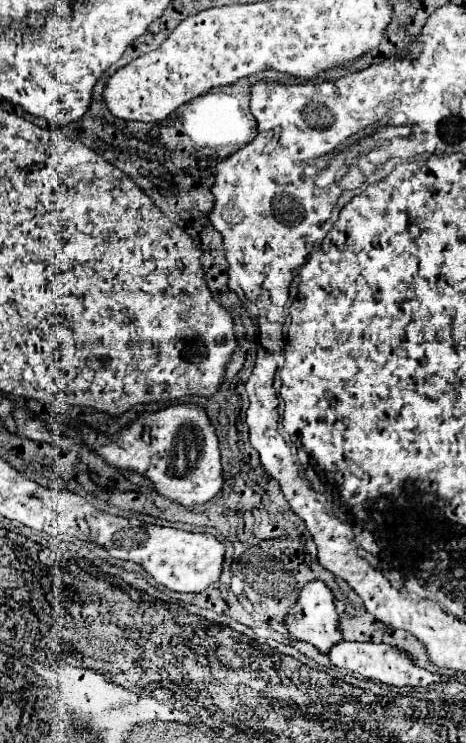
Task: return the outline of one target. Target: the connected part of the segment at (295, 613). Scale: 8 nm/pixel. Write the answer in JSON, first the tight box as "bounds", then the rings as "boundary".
{"bounds":[284,580,340,652],"boundary":[[[318,580],[308,582],[300,594],[298,600],[288,608],[286,618],[284,618],[286,630],[290,632],[292,638],[296,640],[304,640],[308,644],[312,644],[314,648],[318,648],[320,652],[328,652],[328,646],[334,646],[336,642],[340,642],[340,634],[336,630],[336,608],[332,602],[332,592]]]}

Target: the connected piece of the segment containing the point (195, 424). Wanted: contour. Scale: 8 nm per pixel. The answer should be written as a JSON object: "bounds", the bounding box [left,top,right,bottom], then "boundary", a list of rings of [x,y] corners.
{"bounds":[86,404,224,506],"boundary":[[[176,404],[160,412],[140,414],[140,418],[134,424],[122,428],[122,432],[116,438],[96,438],[96,442],[86,442],[86,448],[118,470],[132,470],[136,474],[142,474],[152,482],[154,490],[160,496],[176,502],[178,506],[196,506],[212,500],[220,492],[224,482],[220,468],[218,438],[206,412],[194,404]]]}

